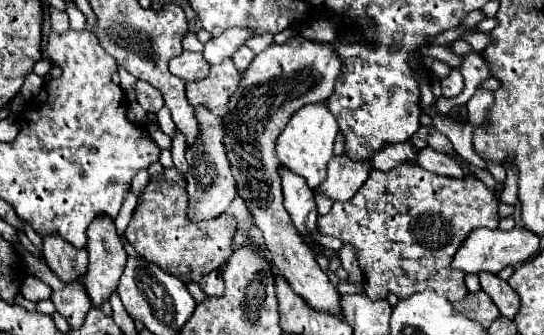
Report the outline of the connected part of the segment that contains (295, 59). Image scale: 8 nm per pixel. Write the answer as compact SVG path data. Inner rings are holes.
M302 36L290 38L282 46L272 44L246 68L246 74L242 74L236 92L228 100L228 114L222 118L226 128L224 148L230 160L232 176L236 180L238 196L244 198L254 218L254 226L262 230L262 242L274 266L288 280L292 290L300 294L312 308L334 314L340 312L336 286L318 266L314 250L304 244L282 204L282 186L278 174L280 160L274 146L296 110L306 104L328 100L334 90L334 80L340 74L340 64L342 62L336 56L332 44L310 42Z

